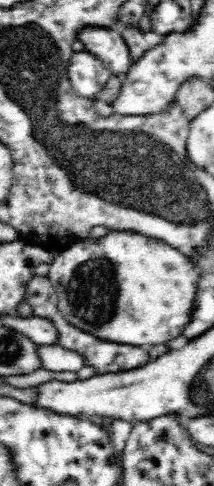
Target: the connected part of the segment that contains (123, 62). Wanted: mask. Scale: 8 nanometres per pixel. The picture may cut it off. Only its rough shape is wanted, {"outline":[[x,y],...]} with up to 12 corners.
{"outline":[[83,27],[76,41],[117,76],[133,65],[117,28]]}

